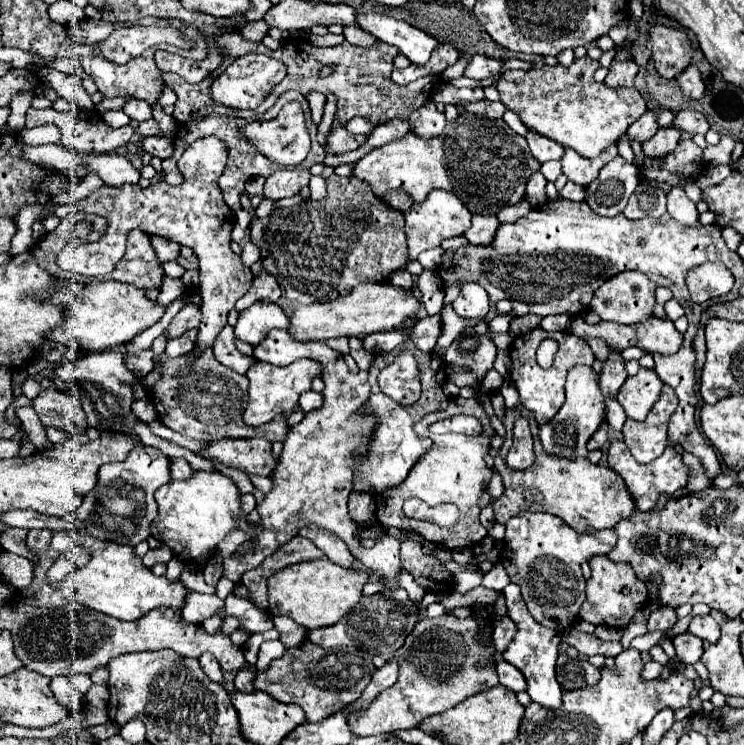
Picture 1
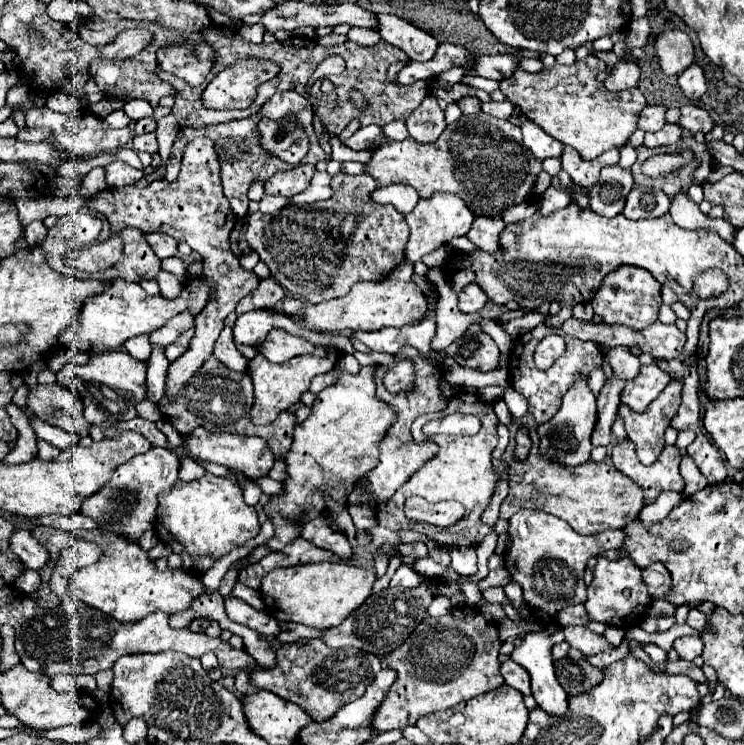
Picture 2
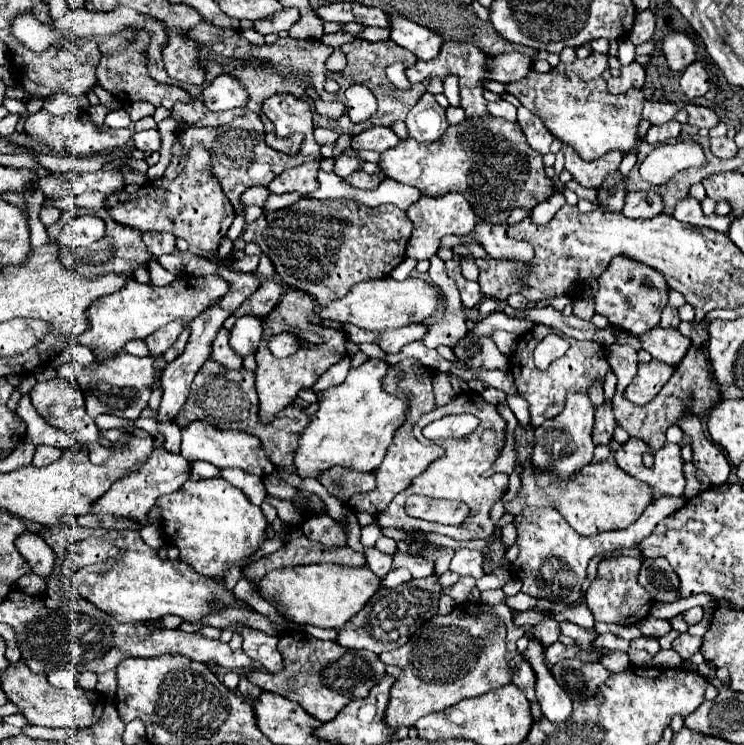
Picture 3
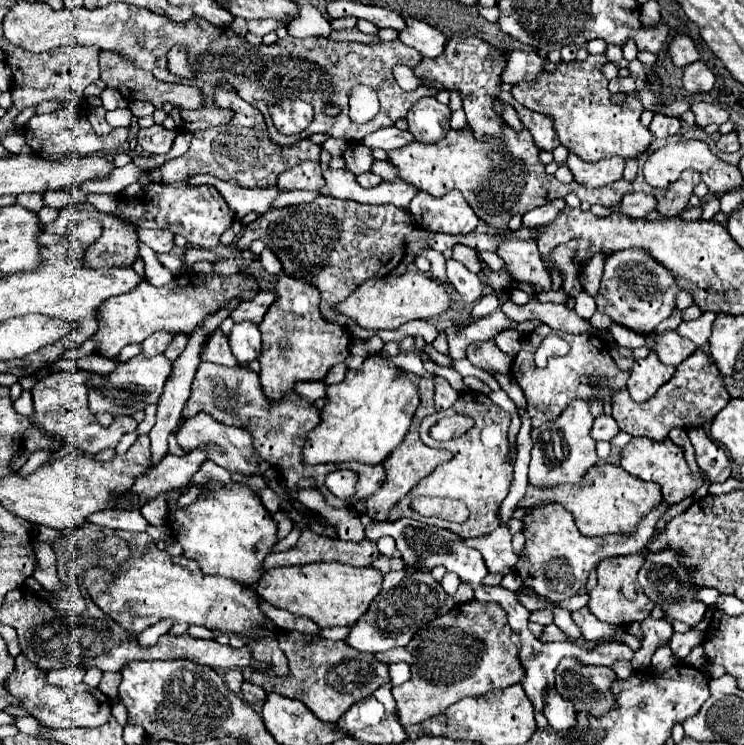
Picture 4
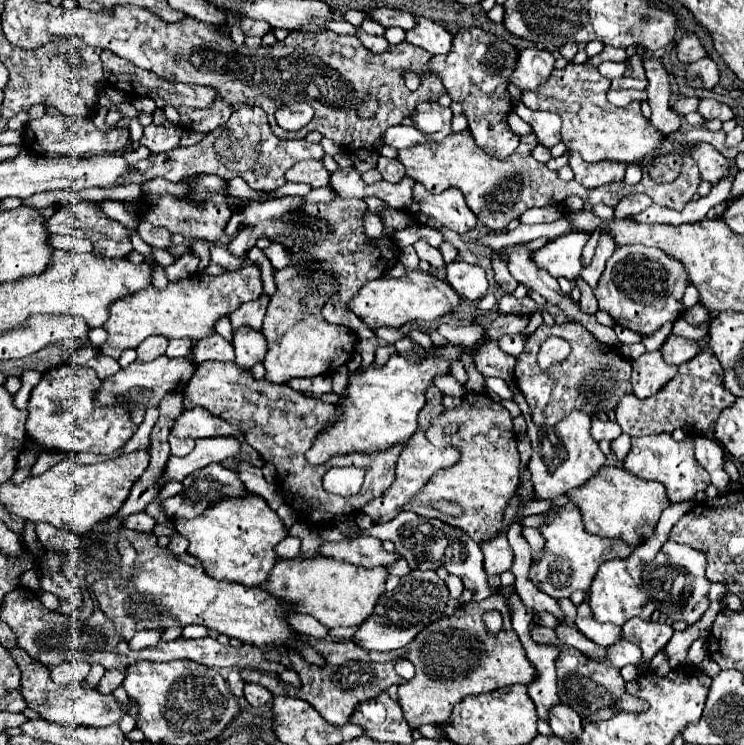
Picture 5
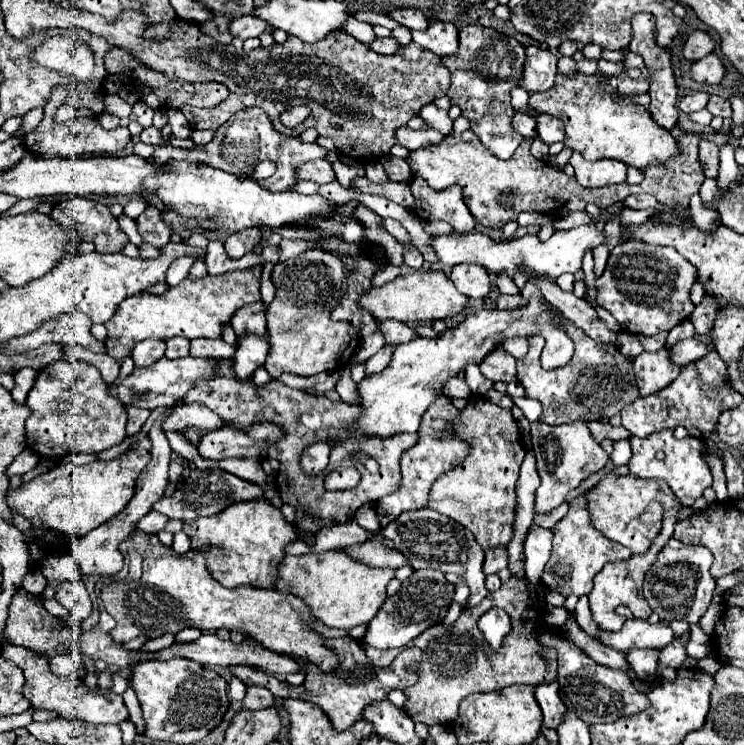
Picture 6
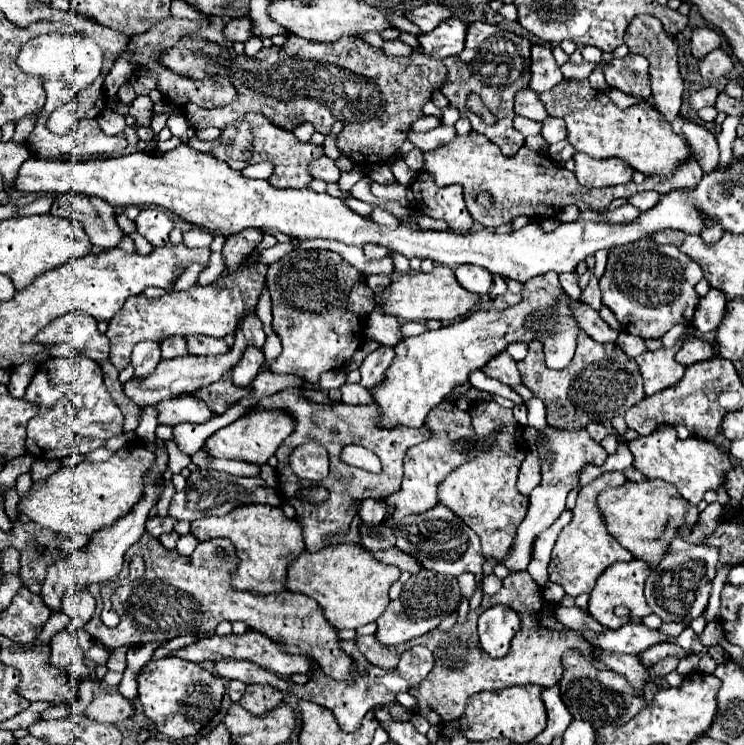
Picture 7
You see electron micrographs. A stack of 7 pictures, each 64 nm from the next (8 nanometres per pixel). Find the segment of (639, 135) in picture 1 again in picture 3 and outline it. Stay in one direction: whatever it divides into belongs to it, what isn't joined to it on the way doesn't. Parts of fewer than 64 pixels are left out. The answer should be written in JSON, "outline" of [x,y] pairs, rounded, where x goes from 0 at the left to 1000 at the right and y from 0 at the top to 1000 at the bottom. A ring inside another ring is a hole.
{"outline":[[[866,134],[863,158],[874,161],[874,166],[892,166],[903,161],[919,142],[903,140],[903,137],[884,137],[884,134]]]}

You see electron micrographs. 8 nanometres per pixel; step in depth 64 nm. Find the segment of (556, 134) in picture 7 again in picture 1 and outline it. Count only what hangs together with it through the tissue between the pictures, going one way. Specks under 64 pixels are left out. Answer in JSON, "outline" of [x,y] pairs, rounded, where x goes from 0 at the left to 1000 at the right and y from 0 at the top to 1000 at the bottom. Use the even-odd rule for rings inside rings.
{"outline":[[[710,174],[707,191],[710,191],[710,199],[712,199],[715,209],[718,209],[723,217],[753,215],[755,207],[758,207],[758,196],[753,196],[753,193],[745,191],[745,188],[731,185],[728,180],[723,180],[723,177],[718,177],[718,174]]]}

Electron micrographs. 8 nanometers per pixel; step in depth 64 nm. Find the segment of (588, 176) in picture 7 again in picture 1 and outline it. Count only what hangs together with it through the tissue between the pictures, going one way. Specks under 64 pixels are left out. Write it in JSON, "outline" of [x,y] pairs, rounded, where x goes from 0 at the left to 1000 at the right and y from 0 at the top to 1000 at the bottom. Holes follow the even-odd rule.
{"outline":[[[820,195],[806,209],[801,212],[785,212],[780,207],[774,207],[769,199],[761,199],[758,209],[755,209],[755,231],[763,236],[763,242],[769,242],[772,247],[780,250],[790,250],[793,244],[798,244],[806,234],[806,226],[817,220],[823,213],[831,208],[829,196]]]}

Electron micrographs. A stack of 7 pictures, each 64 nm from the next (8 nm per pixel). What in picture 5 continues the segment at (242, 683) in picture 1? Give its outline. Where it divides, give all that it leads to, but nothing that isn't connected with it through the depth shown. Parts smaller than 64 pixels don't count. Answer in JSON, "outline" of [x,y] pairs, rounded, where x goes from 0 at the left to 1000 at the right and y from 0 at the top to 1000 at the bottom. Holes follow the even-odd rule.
{"outline":[[[331,918],[331,942],[336,948],[352,948],[366,940],[366,932],[349,918]]]}

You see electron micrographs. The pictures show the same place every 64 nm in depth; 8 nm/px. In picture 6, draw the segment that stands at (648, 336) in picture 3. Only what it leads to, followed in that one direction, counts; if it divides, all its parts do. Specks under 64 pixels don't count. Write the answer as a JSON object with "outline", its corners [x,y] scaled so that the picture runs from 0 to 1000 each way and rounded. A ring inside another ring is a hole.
{"outline":[[[925,454],[925,456],[914,456],[911,462],[906,462],[901,475],[903,475],[903,486],[909,486],[911,491],[922,491],[927,486],[946,481],[952,475],[952,464],[938,454]]]}

